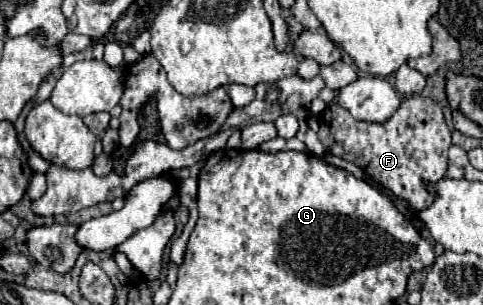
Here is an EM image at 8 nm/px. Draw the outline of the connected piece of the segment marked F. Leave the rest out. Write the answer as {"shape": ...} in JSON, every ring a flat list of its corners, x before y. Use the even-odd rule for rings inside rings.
{"shape":[[405,97,399,109,385,123,357,121,337,103,329,103,319,119,319,141,331,155,355,163,373,181,389,189,393,195,409,201,417,211,433,203,433,193,425,191,421,181,439,181,447,171,447,149,451,147,451,131,443,119,441,107,429,97]]}

